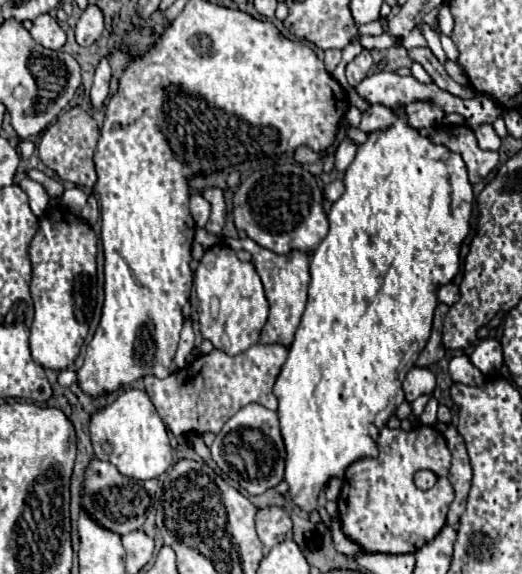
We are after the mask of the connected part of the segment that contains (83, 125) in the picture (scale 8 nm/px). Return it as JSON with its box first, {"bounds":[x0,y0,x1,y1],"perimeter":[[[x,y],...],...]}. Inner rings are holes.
{"bounds":[37,106,99,188],"perimeter":[[[75,106],[67,112],[63,112],[59,116],[59,120],[43,134],[37,152],[39,158],[43,160],[43,164],[47,168],[51,168],[61,180],[69,180],[77,186],[85,186],[85,188],[93,188],[97,182],[97,174],[95,174],[95,166],[93,166],[93,150],[99,138],[99,126],[97,122],[81,108]]]}

